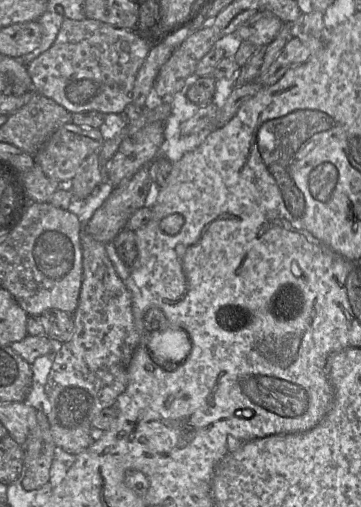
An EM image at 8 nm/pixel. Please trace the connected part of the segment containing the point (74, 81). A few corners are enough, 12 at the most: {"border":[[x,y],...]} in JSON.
{"border":[[65,19],[27,65],[71,113],[122,113],[150,47],[132,30]]}

